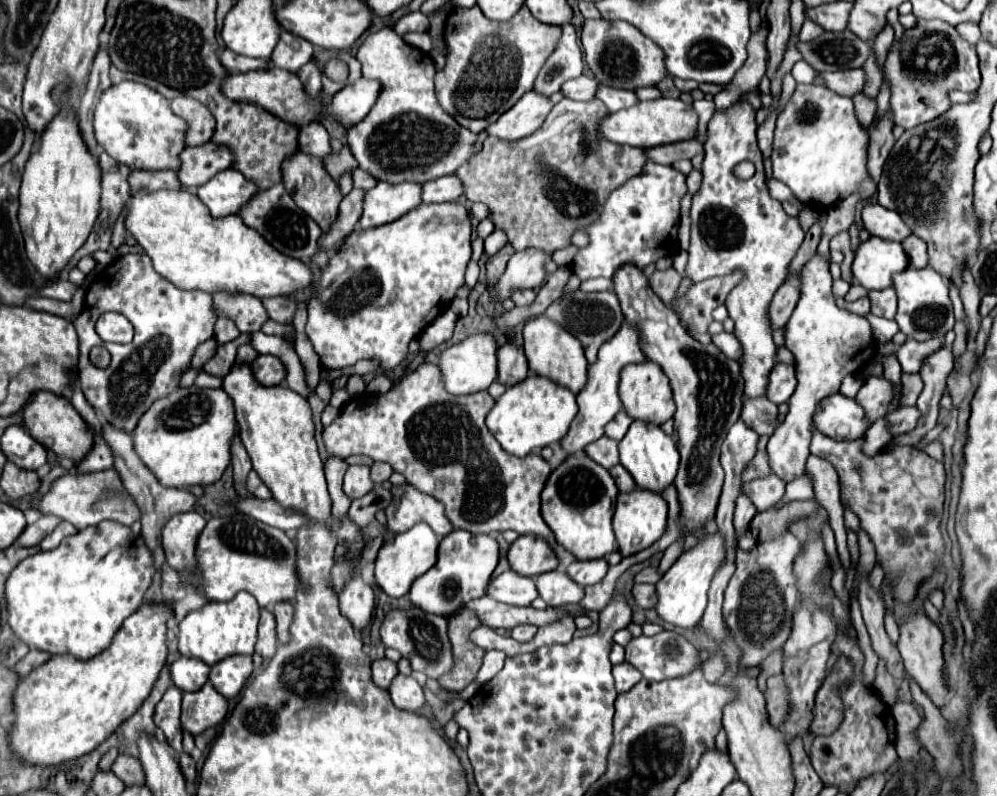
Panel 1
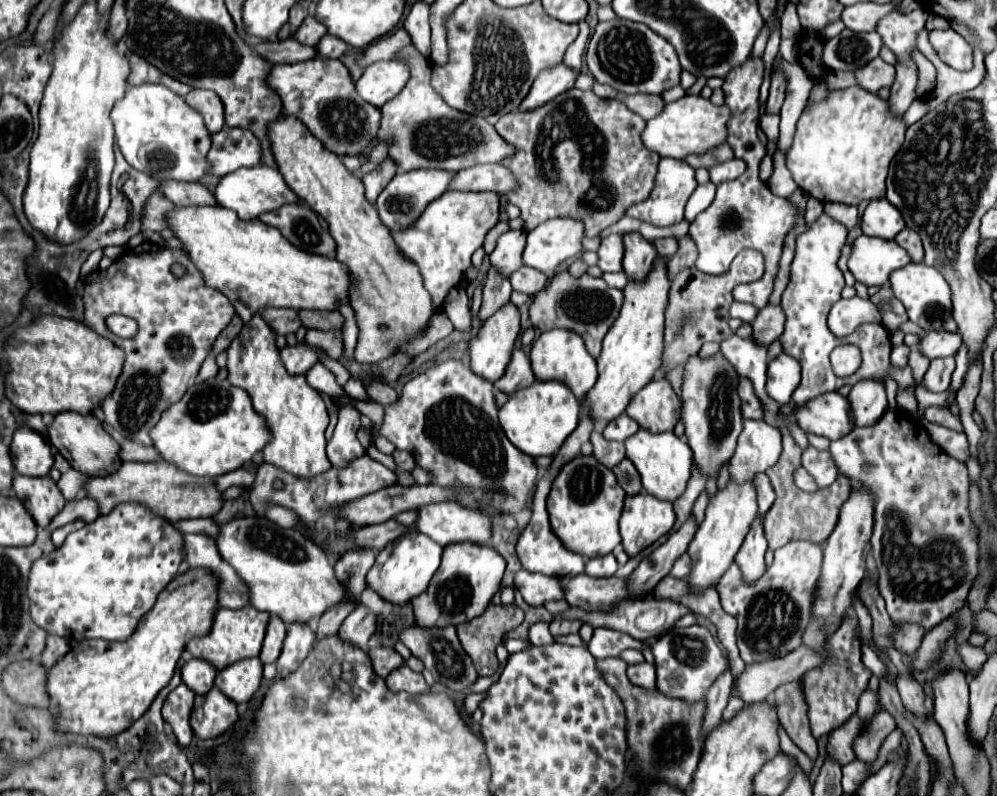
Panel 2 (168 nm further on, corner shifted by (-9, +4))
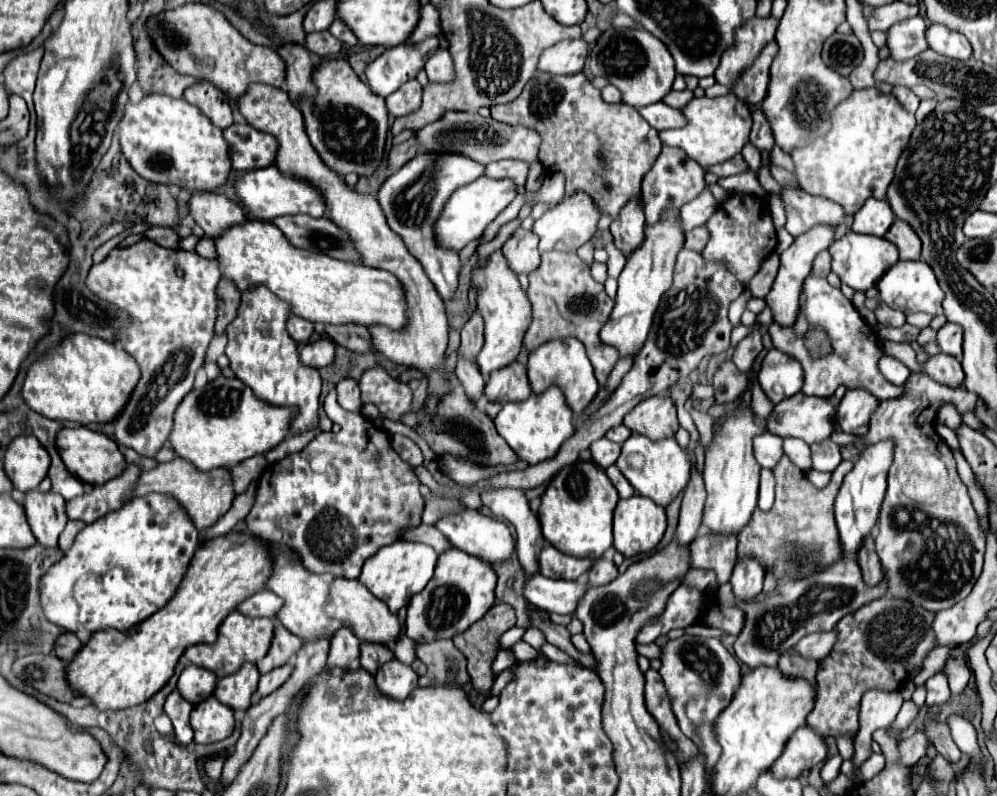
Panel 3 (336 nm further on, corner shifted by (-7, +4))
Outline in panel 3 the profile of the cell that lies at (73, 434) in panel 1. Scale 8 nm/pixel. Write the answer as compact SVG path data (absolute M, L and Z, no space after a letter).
M64 427L56 435L56 449L66 463L68 471L74 477L80 477L80 481L90 483L90 485L102 485L114 477L118 477L126 467L124 467L124 455L120 447L116 445L114 439L90 431L88 427Z

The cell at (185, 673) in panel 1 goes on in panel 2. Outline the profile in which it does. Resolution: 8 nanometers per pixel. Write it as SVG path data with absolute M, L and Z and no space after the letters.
M190 659L182 667L182 681L196 695L206 695L214 687L214 677L216 677L216 669L202 659Z

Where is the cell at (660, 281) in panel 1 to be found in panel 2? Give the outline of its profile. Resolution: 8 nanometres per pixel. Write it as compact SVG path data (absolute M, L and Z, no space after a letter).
M690 235L680 237L680 239L678 239L678 243L680 243L680 247L678 247L676 255L668 259L668 273L670 273L670 277L672 277L672 275L676 275L680 269L694 267L696 257L698 257L698 249L696 249L694 239L692 239Z

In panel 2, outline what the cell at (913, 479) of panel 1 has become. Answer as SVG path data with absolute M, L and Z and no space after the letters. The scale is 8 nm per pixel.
M888 409L878 423L870 427L854 427L846 437L832 441L830 453L842 475L848 475L854 485L866 485L876 497L872 555L888 615L894 621L914 621L932 629L942 619L960 611L978 575L980 555L978 527L972 523L968 511L970 479L966 465L946 455L930 439L922 421L900 409Z

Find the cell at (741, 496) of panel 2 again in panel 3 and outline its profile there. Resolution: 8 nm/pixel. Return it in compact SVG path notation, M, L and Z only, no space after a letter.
M750 409L730 415L724 425L714 433L714 441L706 451L704 465L704 483L706 483L706 505L702 525L710 535L738 535L744 525L752 519L752 513L758 503L758 483L760 483L760 465L752 455L752 437L762 433L764 427L756 423L756 417Z

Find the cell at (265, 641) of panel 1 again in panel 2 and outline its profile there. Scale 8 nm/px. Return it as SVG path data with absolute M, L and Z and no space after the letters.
M272 617L270 623L268 623L264 645L262 645L260 661L262 663L274 663L280 657L284 639L286 639L286 625L284 625L284 621L280 621L278 617Z

